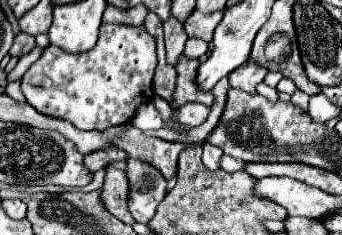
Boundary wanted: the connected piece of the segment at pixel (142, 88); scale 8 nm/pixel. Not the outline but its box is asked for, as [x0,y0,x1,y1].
[21,25,157,129]

